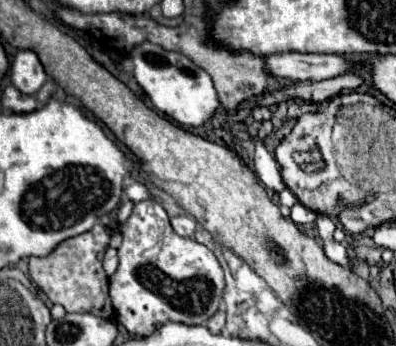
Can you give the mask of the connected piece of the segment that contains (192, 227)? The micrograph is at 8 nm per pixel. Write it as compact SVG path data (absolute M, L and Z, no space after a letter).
M181 215L181 217L173 217L171 219L171 225L175 229L177 235L181 237L187 237L187 239L193 239L195 237L195 231L197 231L197 221L189 215Z

